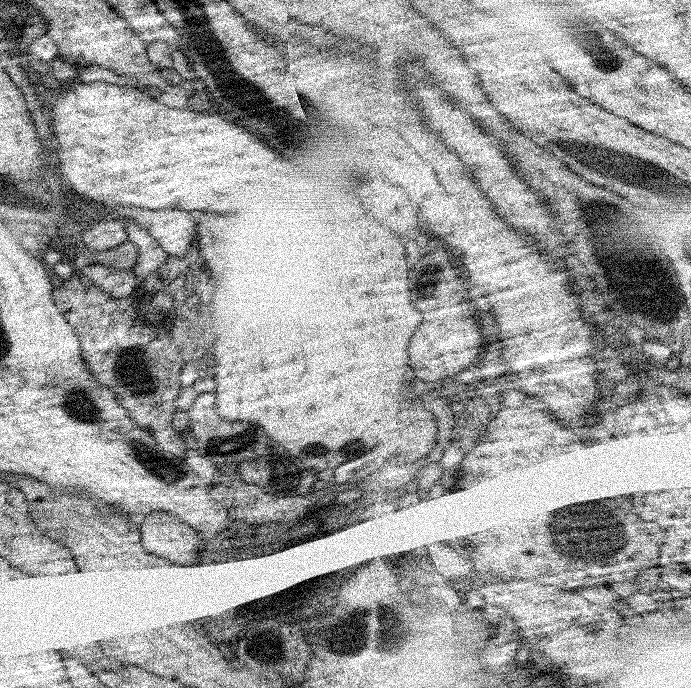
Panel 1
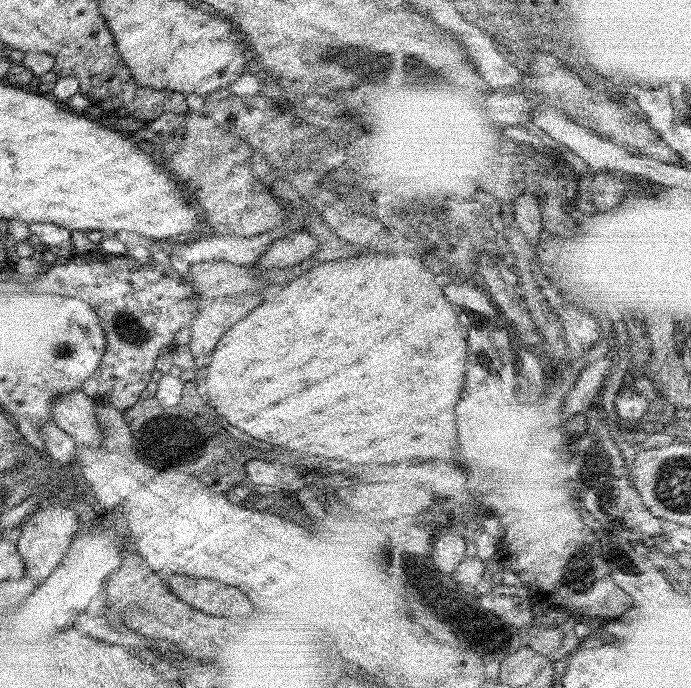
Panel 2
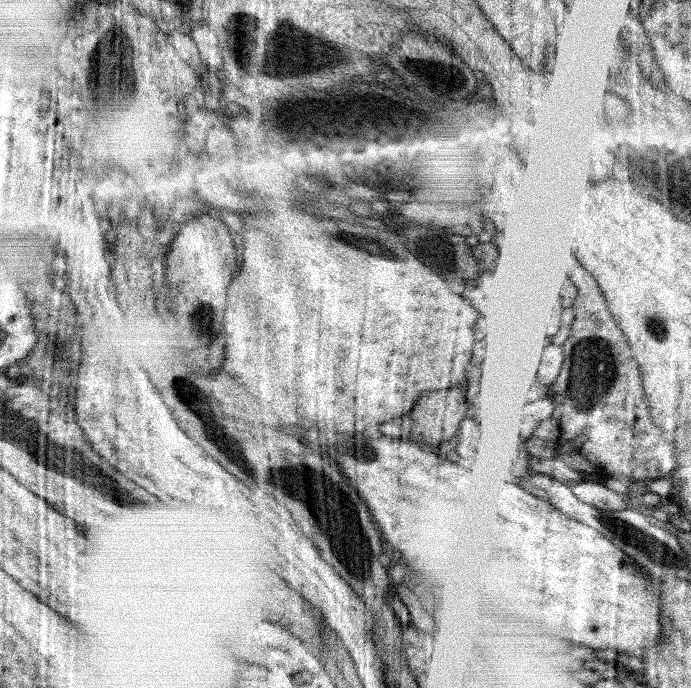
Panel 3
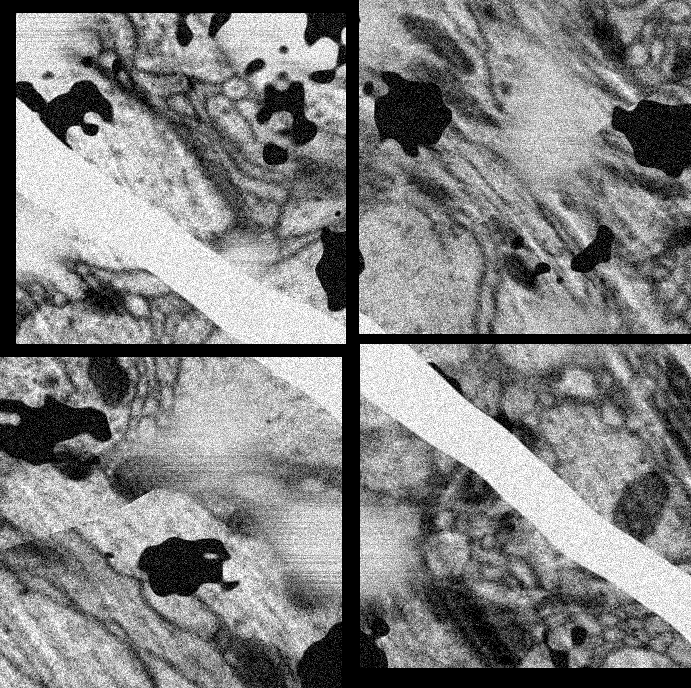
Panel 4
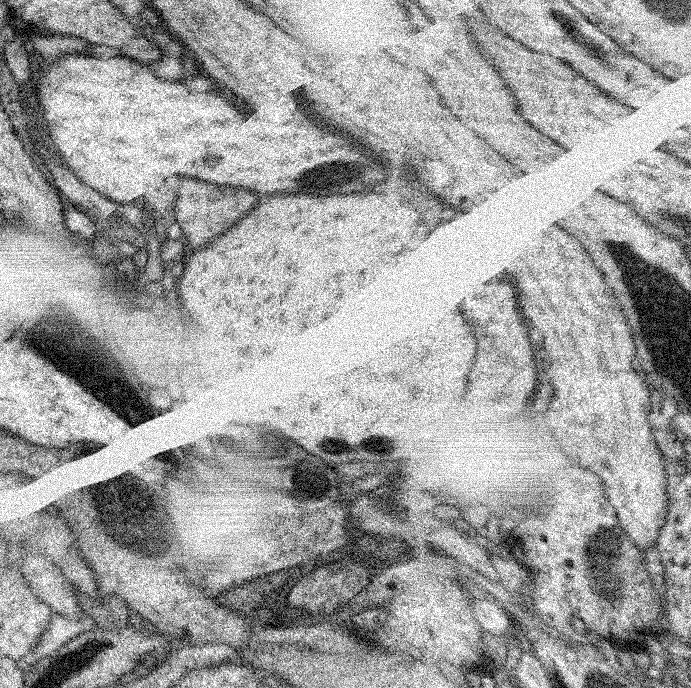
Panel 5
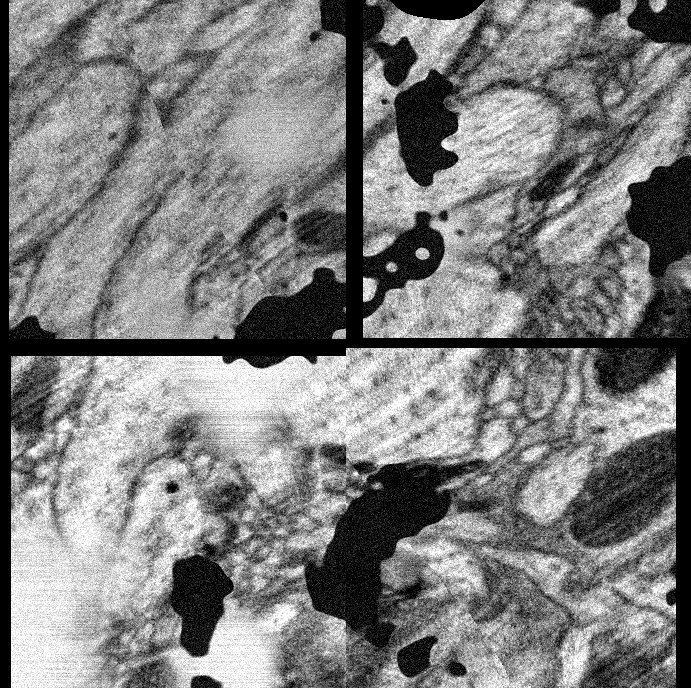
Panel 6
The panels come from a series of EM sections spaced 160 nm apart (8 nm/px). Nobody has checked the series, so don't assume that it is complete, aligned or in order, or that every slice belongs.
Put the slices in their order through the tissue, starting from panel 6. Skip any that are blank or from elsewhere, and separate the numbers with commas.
6, 5, 1, 3, 4, 2

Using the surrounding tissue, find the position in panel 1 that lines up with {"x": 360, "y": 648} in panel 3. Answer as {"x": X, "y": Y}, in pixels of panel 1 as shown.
{"x": 244, "y": 27}

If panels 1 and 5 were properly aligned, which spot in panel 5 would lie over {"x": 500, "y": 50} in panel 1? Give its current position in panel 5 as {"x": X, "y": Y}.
{"x": 524, "y": 81}

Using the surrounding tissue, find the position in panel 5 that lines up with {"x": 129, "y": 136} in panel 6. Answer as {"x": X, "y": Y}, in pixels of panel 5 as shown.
{"x": 547, "y": 111}

